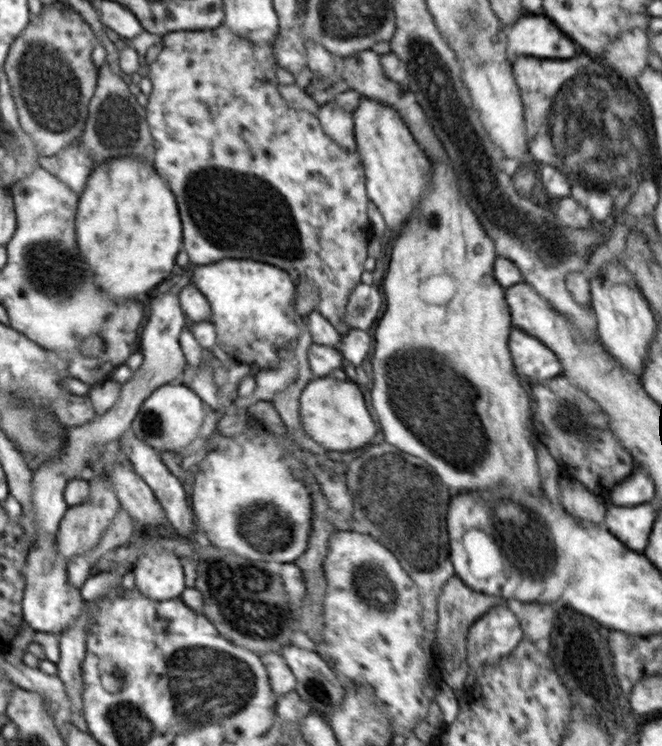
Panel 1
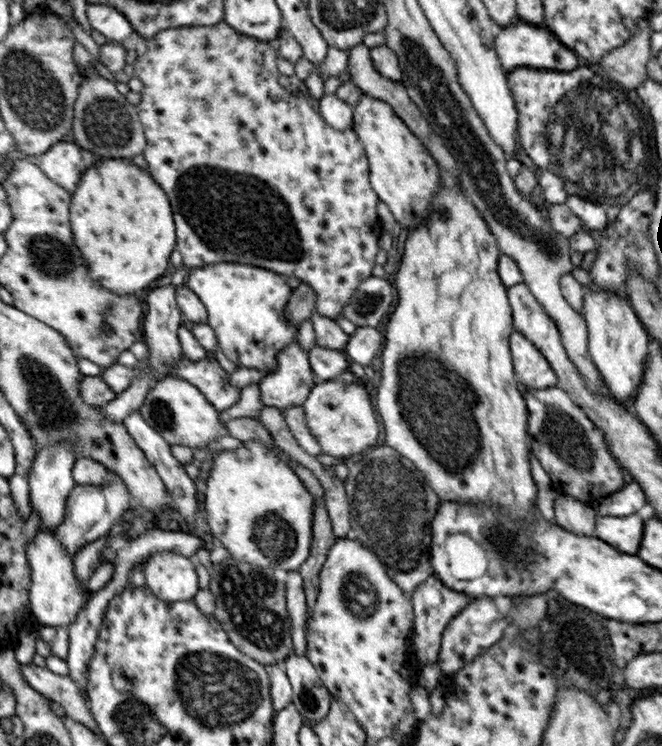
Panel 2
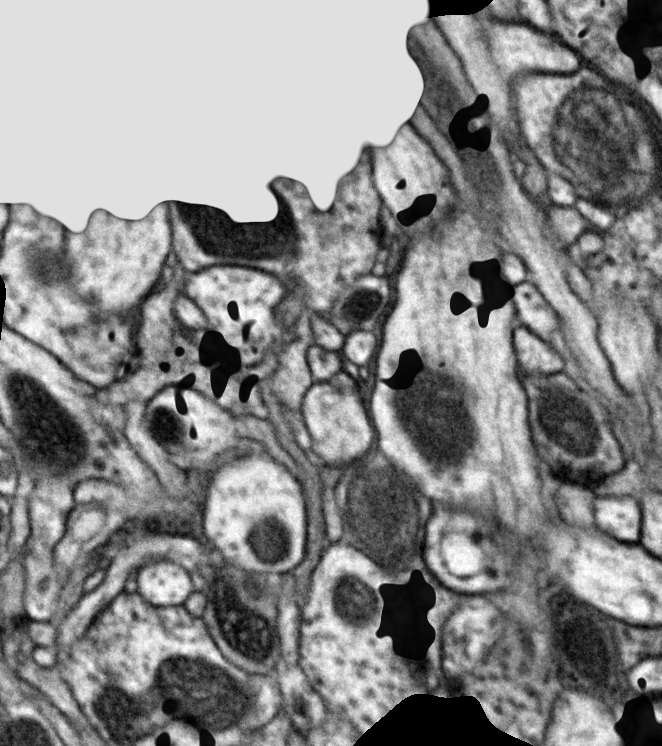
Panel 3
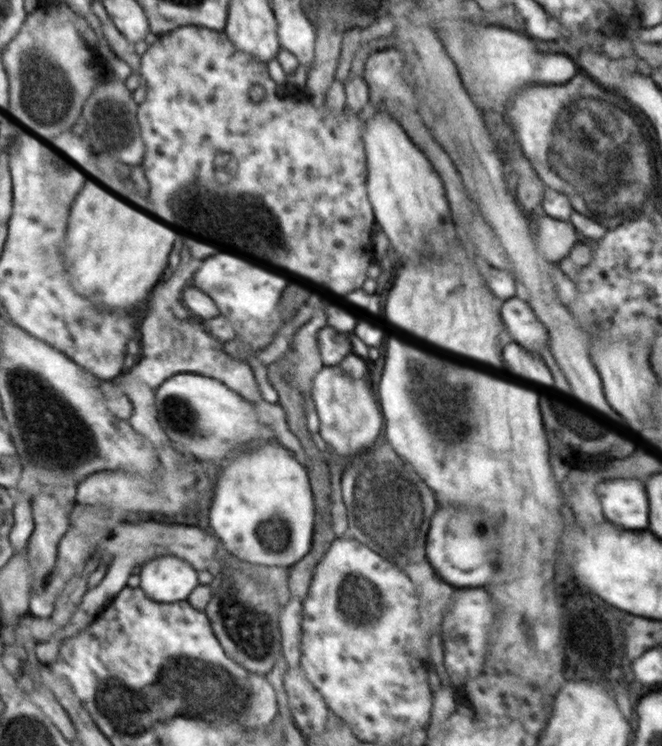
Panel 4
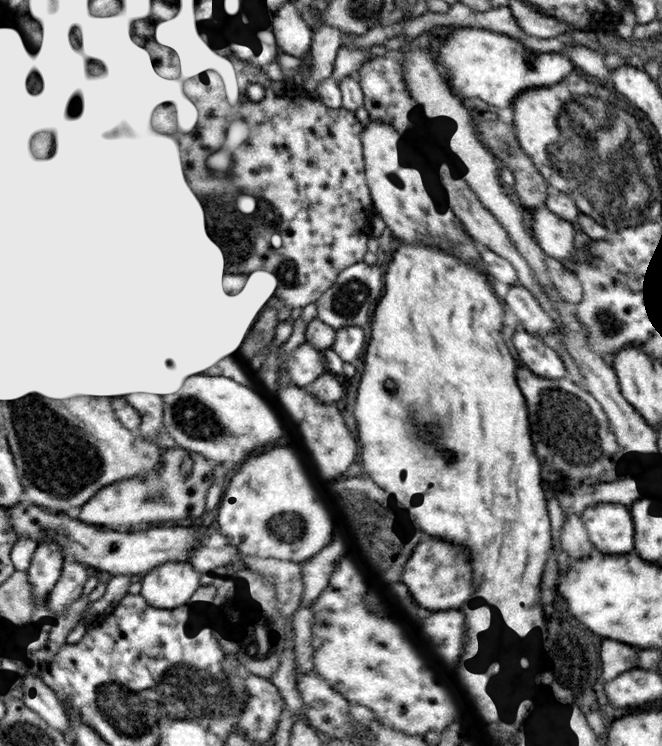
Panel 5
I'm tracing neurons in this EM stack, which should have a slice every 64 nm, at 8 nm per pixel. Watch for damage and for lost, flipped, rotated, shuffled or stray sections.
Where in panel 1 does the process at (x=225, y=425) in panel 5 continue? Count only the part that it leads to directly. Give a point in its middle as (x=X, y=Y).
(x=169, y=419)

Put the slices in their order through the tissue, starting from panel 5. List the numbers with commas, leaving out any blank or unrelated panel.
5, 4, 3, 2, 1

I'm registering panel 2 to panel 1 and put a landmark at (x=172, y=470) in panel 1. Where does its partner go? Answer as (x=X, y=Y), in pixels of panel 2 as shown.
(x=183, y=464)

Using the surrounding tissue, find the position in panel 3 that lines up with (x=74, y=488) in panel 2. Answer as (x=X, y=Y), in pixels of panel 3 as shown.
(x=76, y=506)

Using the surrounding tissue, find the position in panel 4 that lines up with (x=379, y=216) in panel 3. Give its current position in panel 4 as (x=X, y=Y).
(x=371, y=231)

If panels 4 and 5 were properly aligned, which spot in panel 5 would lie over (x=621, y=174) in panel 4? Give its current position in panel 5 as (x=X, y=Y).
(x=625, y=173)

